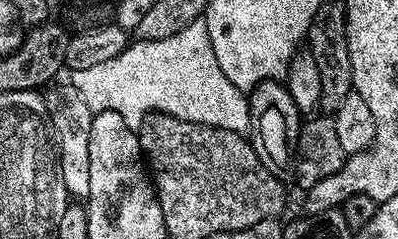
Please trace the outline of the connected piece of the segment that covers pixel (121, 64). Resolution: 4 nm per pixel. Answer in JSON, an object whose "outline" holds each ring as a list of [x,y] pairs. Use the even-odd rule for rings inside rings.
{"outline":[[[198,19],[191,24],[183,27],[178,34],[172,35],[167,39],[155,39],[154,41],[138,41],[125,46],[123,52],[115,55],[115,59],[107,59],[107,63],[95,63],[95,67],[83,67],[82,69],[72,70],[71,84],[73,90],[77,92],[83,99],[83,103],[87,103],[87,107],[94,113],[101,113],[105,109],[107,111],[115,111],[119,115],[123,115],[123,123],[127,123],[127,127],[131,127],[135,131],[140,130],[143,119],[149,113],[169,113],[171,116],[180,121],[192,121],[195,125],[203,125],[206,129],[230,129],[233,133],[242,135],[250,132],[249,127],[249,98],[242,90],[234,89],[231,79],[227,79],[227,75],[223,75],[223,71],[219,68],[219,61],[215,59],[215,51],[211,51],[211,37],[207,35],[207,27],[204,20]],[[217,108],[217,113],[208,113],[208,109]]]}

